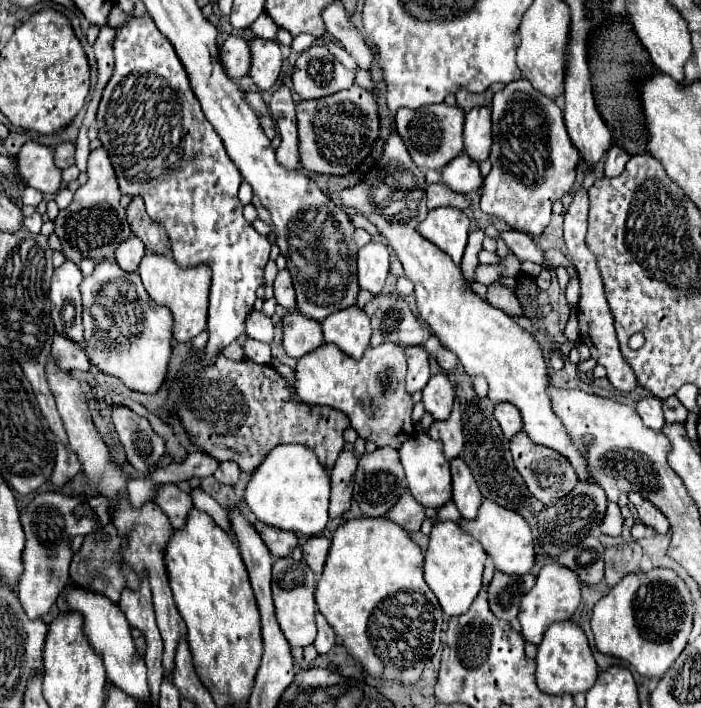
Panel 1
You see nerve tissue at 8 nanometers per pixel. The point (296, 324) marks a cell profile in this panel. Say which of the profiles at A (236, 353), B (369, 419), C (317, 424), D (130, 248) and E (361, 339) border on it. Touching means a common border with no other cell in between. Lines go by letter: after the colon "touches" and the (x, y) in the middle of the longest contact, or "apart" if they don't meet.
A: apart
B: touches (311, 351)
C: apart
D: apart
E: touches (322, 333)

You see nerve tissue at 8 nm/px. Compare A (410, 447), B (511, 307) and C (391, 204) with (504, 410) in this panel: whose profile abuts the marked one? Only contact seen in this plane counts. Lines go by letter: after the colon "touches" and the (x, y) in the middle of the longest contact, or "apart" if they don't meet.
A: apart
B: apart
C: touches (516, 407)

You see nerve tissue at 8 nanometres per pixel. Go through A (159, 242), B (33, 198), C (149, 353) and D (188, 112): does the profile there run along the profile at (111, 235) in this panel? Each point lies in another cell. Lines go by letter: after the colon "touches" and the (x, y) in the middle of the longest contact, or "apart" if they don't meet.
A: touches (128, 222)
B: apart
C: touches (103, 260)
D: touches (113, 169)

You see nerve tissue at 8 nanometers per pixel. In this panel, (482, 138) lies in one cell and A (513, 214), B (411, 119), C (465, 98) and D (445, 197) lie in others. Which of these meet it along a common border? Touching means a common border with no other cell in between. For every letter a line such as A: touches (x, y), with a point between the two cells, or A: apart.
A: touches (491, 133)
B: touches (462, 132)
C: touches (478, 106)
D: apart

